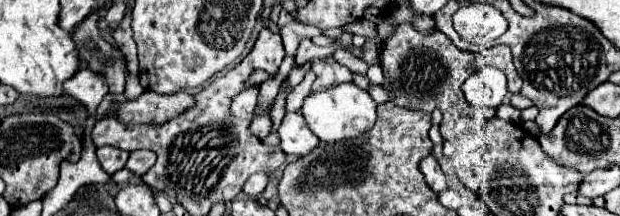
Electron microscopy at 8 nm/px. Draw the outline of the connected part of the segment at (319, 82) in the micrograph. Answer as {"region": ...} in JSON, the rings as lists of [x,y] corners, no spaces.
{"region":[[[327,58],[327,60],[315,60],[313,64],[313,72],[317,74],[317,80],[313,82],[313,90],[311,92],[321,92],[321,90],[329,90],[341,82],[351,82],[353,74],[351,70],[347,70],[345,66],[339,66],[335,62],[335,58]]]}

